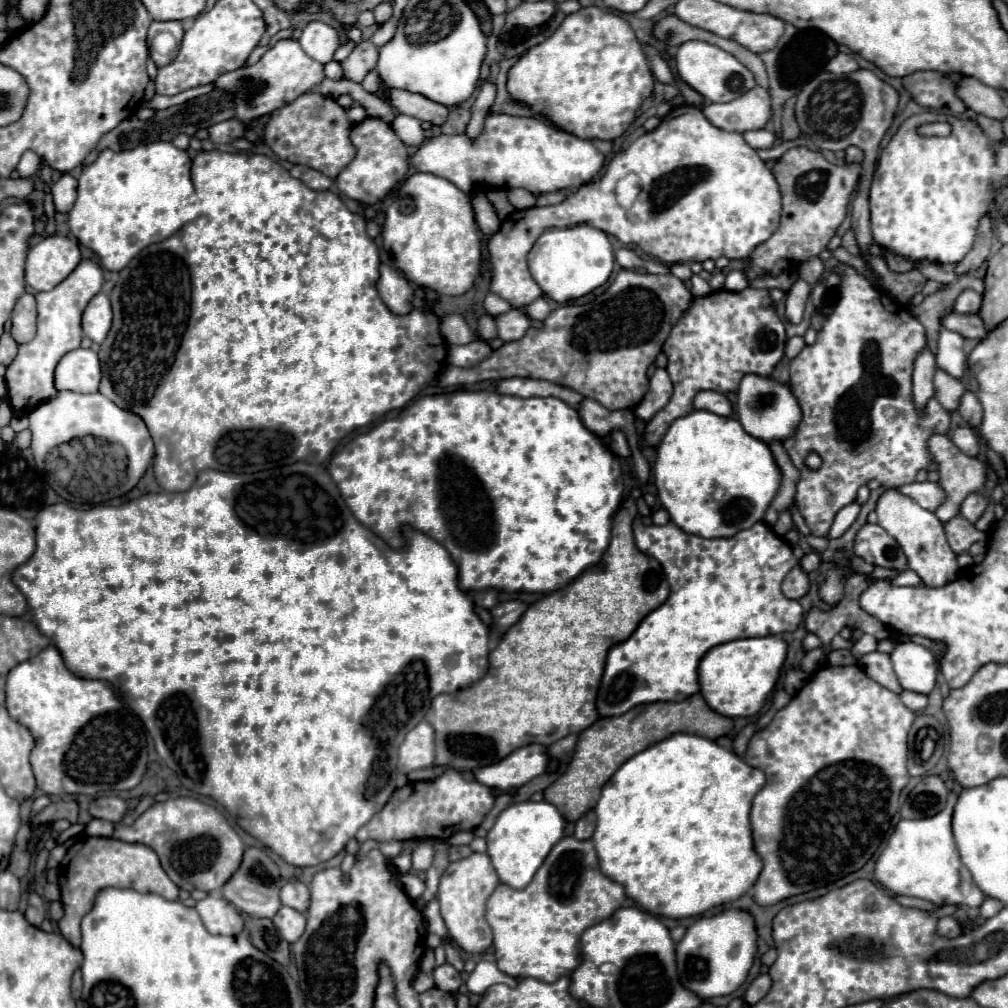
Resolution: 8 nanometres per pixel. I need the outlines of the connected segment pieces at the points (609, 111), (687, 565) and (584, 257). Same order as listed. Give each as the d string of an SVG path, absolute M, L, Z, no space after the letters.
M584 7L566 15L562 25L544 43L528 49L508 73L508 91L514 99L524 101L530 109L536 109L554 125L580 139L612 141L620 137L634 121L642 99L648 97L652 89L654 77L632 27L620 15L600 7Z
M640 519L634 523L634 537L636 537L636 545L640 551L644 551L646 555L652 555L660 561L662 569L664 569L664 575L670 583L670 597L666 599L666 603L662 603L658 609L654 609L652 613L648 613L644 617L644 621L638 625L638 629L630 635L630 639L626 639L624 643L618 643L610 649L608 653L608 661L606 661L606 669L604 669L604 677L602 677L602 685L600 685L600 691L598 691L598 699L596 699L596 707L598 707L598 713L602 717L612 717L612 715L622 715L626 711L630 711L632 707L636 705L642 705L642 703L654 703L654 701L683 701L698 693L700 691L700 683L698 683L698 665L700 665L700 659L716 645L720 643L728 643L728 641L734 641L734 639L744 639L744 637L766 637L766 635L782 635L786 631L796 631L796 627L802 623L802 617L804 617L804 609L798 601L792 601L792 599L786 599L780 591L780 585L782 585L782 579L786 577L786 573L798 563L792 555L792 547L782 539L778 537L766 523L756 523L754 527L750 529L742 529L738 531L736 535L724 539L704 539L700 535L690 535L690 533L684 533L680 527L676 527L676 523L668 523L668 525L642 525Z
M588 223L566 229L554 227L538 237L528 255L528 265L542 293L556 303L566 303L570 299L588 295L592 289L608 281L614 267L614 249L608 235Z

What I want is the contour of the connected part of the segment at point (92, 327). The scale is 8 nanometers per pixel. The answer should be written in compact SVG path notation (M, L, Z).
M98 293L92 297L88 307L82 315L82 331L86 337L90 337L94 343L102 343L110 331L112 325L112 307L110 299L104 293Z

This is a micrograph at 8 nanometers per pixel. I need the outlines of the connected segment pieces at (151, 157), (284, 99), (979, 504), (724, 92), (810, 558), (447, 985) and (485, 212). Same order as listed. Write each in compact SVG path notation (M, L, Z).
M146 143L132 151L104 149L78 177L78 199L68 213L68 227L72 235L100 259L102 267L108 271L122 271L144 247L172 237L194 217L192 209L198 199L190 173L192 159L184 149L174 147L174 143Z
M284 39L284 41L278 41L272 49L268 49L258 63L242 65L234 71L220 75L214 81L214 87L218 91L232 95L234 111L236 111L234 119L244 125L250 125L254 119L270 115L272 111L292 103L298 95L314 89L324 79L322 69L324 65L310 59L298 41Z
M972 493L972 495L968 495L968 497L964 499L960 515L962 515L966 521L976 523L976 521L982 517L982 513L986 511L986 505L988 505L988 501L986 501L984 495L980 495L980 493Z
M686 41L678 47L676 53L676 69L680 77L696 89L700 95L704 95L712 103L728 103L732 99L738 99L740 95L748 93L752 87L756 87L756 79L752 71L748 71L746 65L742 65L734 55L726 53L724 49L710 45L706 41Z
M808 553L808 555L802 557L800 565L802 565L802 569L804 569L806 573L810 573L810 571L814 571L814 569L820 567L820 555L818 555L818 553Z
M444 963L442 967L438 967L438 969L434 969L434 981L436 981L436 985L440 987L440 989L444 989L444 991L450 991L450 993L456 993L458 989L460 989L460 985L462 985L462 977L460 977L460 973L450 965L450 963Z
M476 191L472 195L472 203L474 203L474 211L476 211L476 223L480 227L480 231L484 235L494 235L500 229L500 219L494 211L494 207L490 205L490 201L486 199L486 195L482 191Z

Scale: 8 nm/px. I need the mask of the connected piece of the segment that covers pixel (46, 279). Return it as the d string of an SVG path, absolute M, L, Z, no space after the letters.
M46 237L28 251L26 283L34 291L50 291L62 283L80 261L78 241L74 237Z

